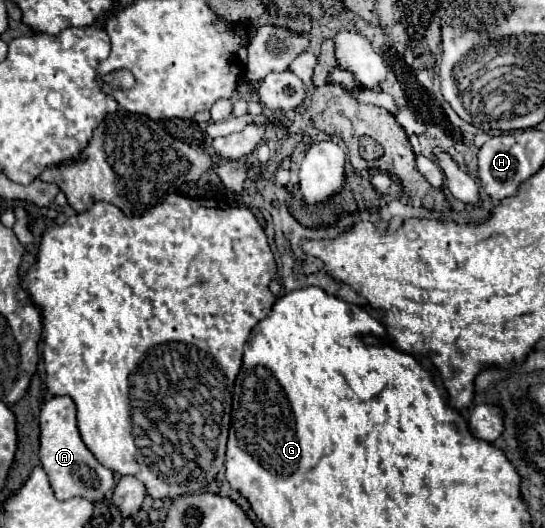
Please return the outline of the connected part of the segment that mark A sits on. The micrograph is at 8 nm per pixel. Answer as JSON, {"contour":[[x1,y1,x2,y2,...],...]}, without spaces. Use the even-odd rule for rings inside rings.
{"contour":[[68,395,52,397,40,411,40,461,58,499,80,495,96,503,114,487,114,473,100,465,92,451,84,445,76,425,76,405]]}

